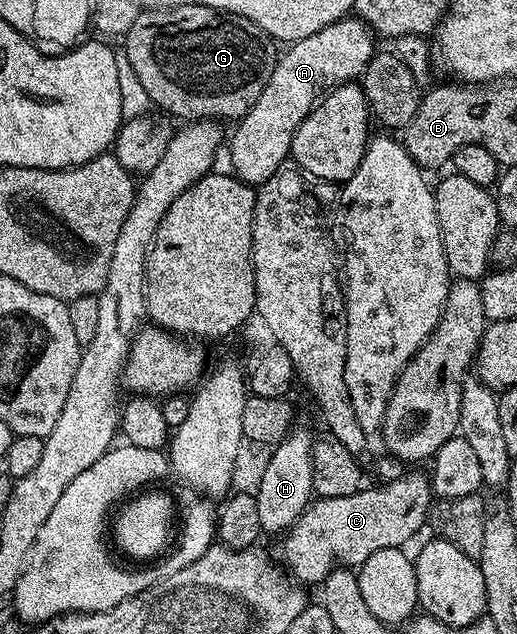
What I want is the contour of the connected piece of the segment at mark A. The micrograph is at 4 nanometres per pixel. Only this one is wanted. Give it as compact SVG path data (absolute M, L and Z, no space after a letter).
M347 17L336 21L332 25L328 25L324 29L320 29L320 33L312 33L312 37L304 37L300 41L289 44L285 48L286 51L277 56L274 68L272 69L272 77L268 77L268 85L264 85L264 89L260 89L260 97L252 105L252 109L248 109L248 113L243 115L241 119L237 120L236 126L238 127L234 131L234 136L229 136L228 147L230 143L230 163L234 168L232 168L233 174L237 178L241 179L244 183L249 183L251 187L257 189L262 186L262 184L268 181L268 177L272 177L272 173L276 173L276 169L280 169L283 165L290 159L290 150L292 149L292 137L296 133L296 129L304 121L304 117L308 117L308 113L314 110L319 99L322 98L326 92L331 91L333 87L339 87L342 83L348 83L357 80L362 74L362 70L368 65L368 61L374 56L376 50L375 36L372 34L369 27L362 22L361 19L357 17Z

